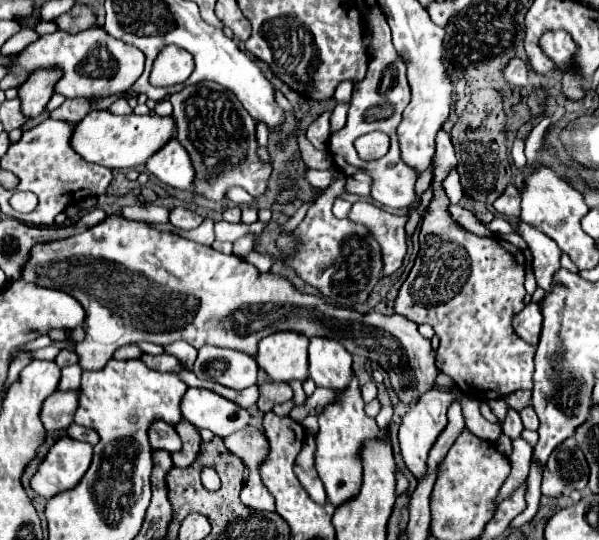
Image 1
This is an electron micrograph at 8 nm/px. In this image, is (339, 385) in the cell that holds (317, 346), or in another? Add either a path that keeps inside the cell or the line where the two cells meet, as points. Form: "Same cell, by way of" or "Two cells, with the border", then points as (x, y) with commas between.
Same cell, by way of (330, 374)

